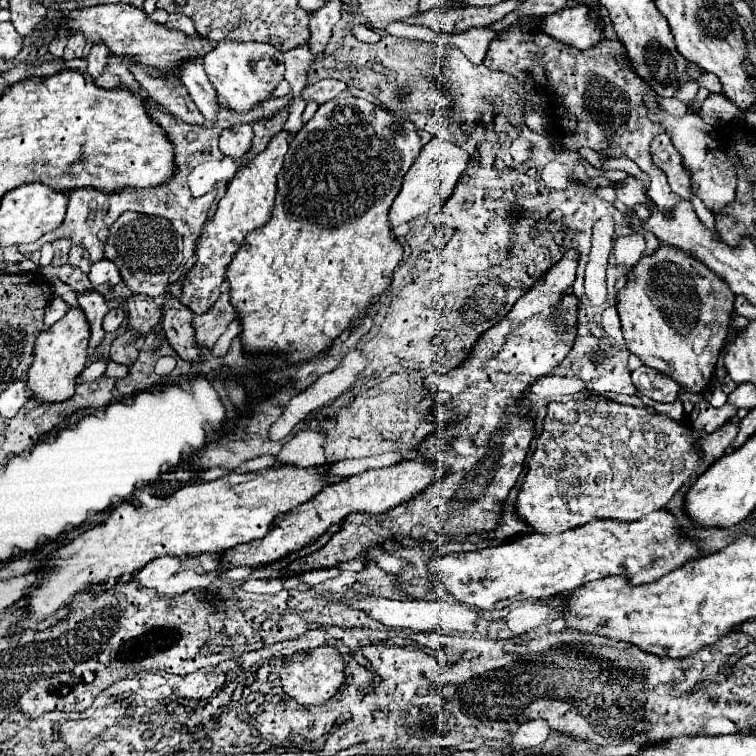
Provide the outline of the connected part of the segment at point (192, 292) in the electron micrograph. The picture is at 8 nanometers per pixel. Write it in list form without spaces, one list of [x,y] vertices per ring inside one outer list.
[[[282,129],[268,141],[268,147],[264,151],[256,153],[252,161],[244,163],[236,171],[236,175],[228,183],[224,197],[218,203],[216,215],[202,227],[202,235],[196,241],[198,259],[184,279],[182,297],[180,297],[180,301],[194,313],[208,311],[210,305],[220,297],[220,285],[224,281],[224,273],[228,263],[232,261],[232,255],[236,253],[236,249],[252,229],[264,225],[270,219],[274,207],[274,195],[276,195],[276,175],[282,169],[282,161],[288,153],[288,145],[292,143],[294,135],[296,133]]]

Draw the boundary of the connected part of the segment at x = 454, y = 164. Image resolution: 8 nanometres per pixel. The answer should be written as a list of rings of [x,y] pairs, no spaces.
[[[438,137],[430,139],[422,147],[422,151],[416,157],[416,161],[412,163],[412,167],[408,169],[404,183],[402,183],[402,189],[390,207],[392,229],[398,227],[400,223],[406,223],[406,221],[426,213],[436,203],[444,203],[452,195],[454,185],[456,185],[458,177],[464,173],[464,169],[468,167],[468,163],[470,163],[470,155],[466,151],[462,151],[458,145],[454,145],[450,141],[442,141]]]

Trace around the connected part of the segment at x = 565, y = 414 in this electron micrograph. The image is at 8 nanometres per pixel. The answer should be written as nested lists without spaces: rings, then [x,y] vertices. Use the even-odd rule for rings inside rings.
[[[586,397],[586,399],[576,399],[576,401],[566,401],[566,403],[548,403],[546,407],[546,417],[544,417],[544,429],[542,429],[542,435],[540,435],[540,441],[536,445],[536,451],[534,455],[530,457],[528,461],[528,473],[526,473],[526,479],[524,479],[524,485],[522,485],[522,491],[520,491],[520,497],[518,497],[518,503],[516,503],[516,511],[518,515],[534,527],[536,533],[558,533],[558,531],[566,531],[566,529],[574,529],[574,527],[580,527],[580,525],[586,525],[594,519],[618,519],[618,521],[636,521],[638,517],[646,515],[646,513],[652,513],[656,509],[662,509],[674,495],[676,491],[692,477],[694,469],[698,467],[700,461],[718,461],[732,445],[732,439],[736,437],[740,429],[740,419],[734,419],[734,421],[728,421],[724,427],[720,427],[718,431],[714,433],[696,433],[688,421],[688,417],[684,417],[682,421],[674,421],[670,419],[668,415],[664,413],[650,413],[650,409],[646,407],[634,407],[634,405],[624,405],[624,403],[616,403],[612,399],[592,399],[592,397]],[[694,443],[700,445],[700,451],[704,455],[700,455],[696,449],[694,449]]]

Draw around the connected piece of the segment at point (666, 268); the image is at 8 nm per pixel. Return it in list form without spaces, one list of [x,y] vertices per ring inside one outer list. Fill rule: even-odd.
[[[660,245],[654,253],[640,257],[632,267],[632,275],[634,279],[618,289],[616,303],[628,351],[638,355],[644,365],[650,365],[660,373],[668,373],[686,391],[704,391],[714,373],[728,331],[730,313],[734,309],[732,291],[720,277],[700,265],[698,259],[670,245]]]

